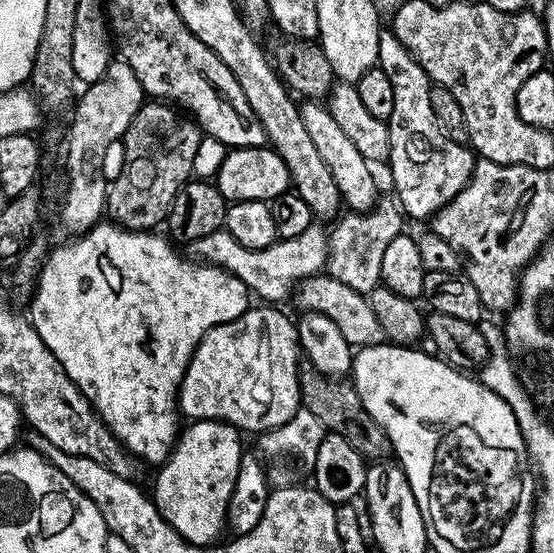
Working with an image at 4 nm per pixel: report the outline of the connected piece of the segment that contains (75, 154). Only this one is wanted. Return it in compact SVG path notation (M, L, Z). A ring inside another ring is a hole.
M120 57L110 61L103 77L99 77L99 81L88 84L84 90L81 100L79 100L80 95L76 100L77 108L75 108L76 103L72 108L73 121L69 125L69 140L65 143L65 175L69 178L69 184L65 187L65 200L61 203L61 223L73 237L84 235L89 228L102 222L109 202L107 175L105 179L105 158L109 155L109 146L116 139L117 142L124 140L125 130L129 128L135 113L139 113L142 103L147 99L143 85L139 85L139 77L135 77L135 69L131 69L131 65L127 65Z

